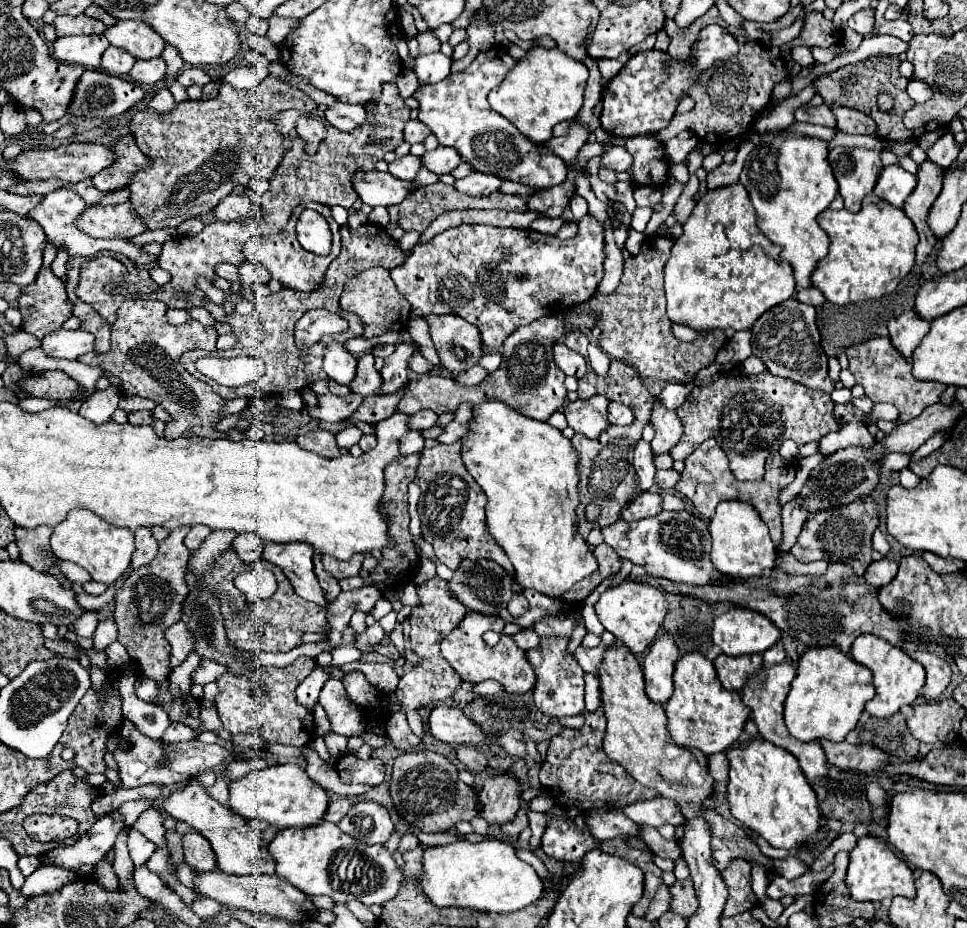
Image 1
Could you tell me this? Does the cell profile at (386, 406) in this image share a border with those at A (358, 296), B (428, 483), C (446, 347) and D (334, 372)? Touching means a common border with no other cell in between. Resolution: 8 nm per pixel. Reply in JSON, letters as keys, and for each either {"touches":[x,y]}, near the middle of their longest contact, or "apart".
{"A":"apart","B":"apart","C":"apart","D":"apart"}

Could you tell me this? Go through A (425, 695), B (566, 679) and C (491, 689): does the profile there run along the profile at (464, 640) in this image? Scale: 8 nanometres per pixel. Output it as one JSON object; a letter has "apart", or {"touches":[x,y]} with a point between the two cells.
{"A":{"touches":[445,657]},"B":{"touches":[532,668]},"C":{"touches":[493,679]}}

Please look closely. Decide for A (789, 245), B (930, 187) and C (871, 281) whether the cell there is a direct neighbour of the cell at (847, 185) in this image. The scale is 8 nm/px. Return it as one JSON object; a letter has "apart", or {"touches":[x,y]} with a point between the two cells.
{"A":{"touches":[833,172]},"B":"apart","C":{"touches":[861,204]}}

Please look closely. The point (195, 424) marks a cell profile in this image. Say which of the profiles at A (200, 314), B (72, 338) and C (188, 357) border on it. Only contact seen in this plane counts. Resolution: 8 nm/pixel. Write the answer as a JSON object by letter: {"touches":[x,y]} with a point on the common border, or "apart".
{"A":{"touches":[202,322]},"B":{"touches":[85,353]},"C":{"touches":[186,369]}}

